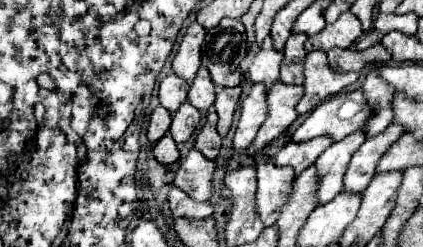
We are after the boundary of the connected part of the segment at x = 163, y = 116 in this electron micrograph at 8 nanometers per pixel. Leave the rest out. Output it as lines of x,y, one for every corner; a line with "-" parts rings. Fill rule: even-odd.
157,106
153,110
149,126
147,126
147,138
151,142
157,142
159,138
163,138
169,132
169,124
171,124
171,114
163,106

